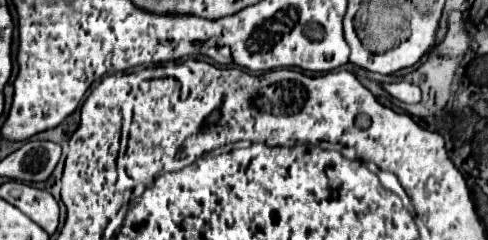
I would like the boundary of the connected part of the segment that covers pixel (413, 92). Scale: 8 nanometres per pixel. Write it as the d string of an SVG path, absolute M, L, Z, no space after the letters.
M394 82L394 84L384 84L386 92L390 92L390 96L398 98L400 102L406 104L416 104L422 98L422 92L418 86L410 84L410 82Z

